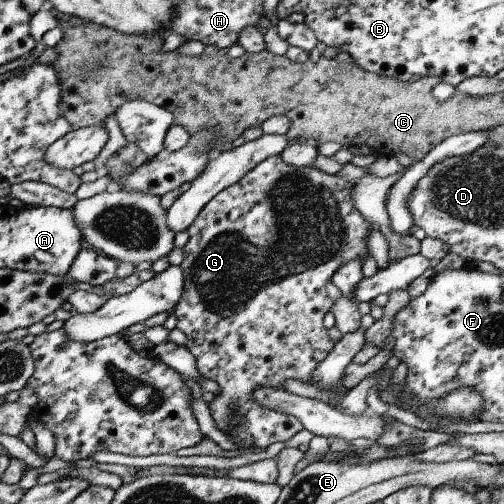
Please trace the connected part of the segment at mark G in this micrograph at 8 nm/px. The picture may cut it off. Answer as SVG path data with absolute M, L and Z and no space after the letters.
M279 155L270 156L251 168L239 180L218 192L211 200L208 200L203 208L199 209L191 224L187 225L188 240L182 247L183 260L179 264L183 279L182 293L172 312L175 320L177 320L175 327L185 335L184 347L195 359L196 371L204 378L217 383L219 392L214 394L207 405L209 416L213 419L215 426L235 446L265 449L273 442L289 440L291 436L302 429L300 420L291 415L265 408L254 399L254 394L259 387L284 390L282 384L286 380L311 383L312 372L315 367L329 354L331 347L334 345L329 341L327 329L322 325L322 318L330 310L331 305L331 300L327 297L324 288L325 282L331 278L333 271L336 271L344 262L354 258L361 259L364 262L369 256L364 242L367 241L366 234L371 226L365 219L361 218L359 212L351 204L349 198L351 185L351 181L344 182L337 178L335 174L328 175L310 167L292 167L285 164Z

